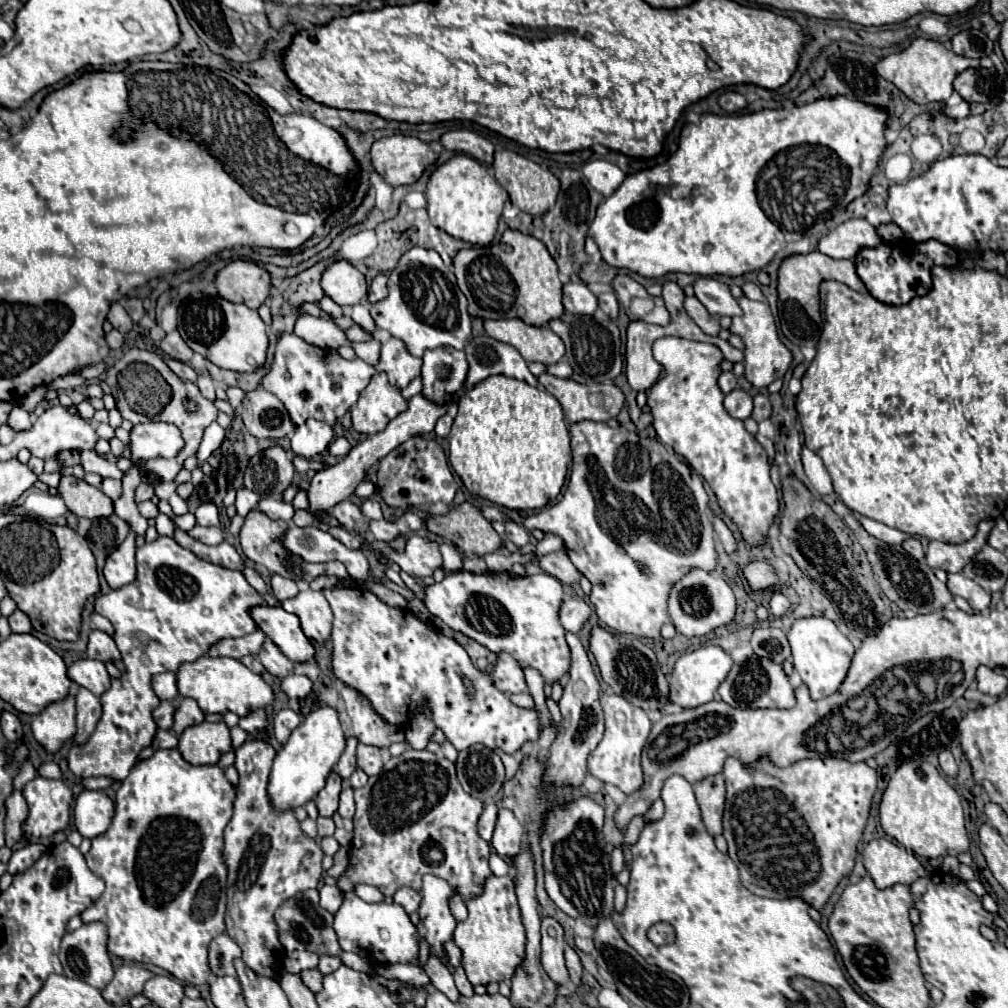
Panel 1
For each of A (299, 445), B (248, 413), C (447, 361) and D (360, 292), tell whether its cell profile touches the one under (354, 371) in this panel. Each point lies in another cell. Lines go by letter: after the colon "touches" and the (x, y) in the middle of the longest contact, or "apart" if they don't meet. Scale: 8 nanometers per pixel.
A: touches (317, 420)
B: touches (280, 401)
C: apart
D: apart

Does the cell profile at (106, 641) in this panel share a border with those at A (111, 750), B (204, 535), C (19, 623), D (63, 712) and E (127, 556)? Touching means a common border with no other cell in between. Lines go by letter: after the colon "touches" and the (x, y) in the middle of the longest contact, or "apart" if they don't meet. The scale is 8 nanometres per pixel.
A: touches (116, 646)
B: apart
C: apart
D: apart
E: apart

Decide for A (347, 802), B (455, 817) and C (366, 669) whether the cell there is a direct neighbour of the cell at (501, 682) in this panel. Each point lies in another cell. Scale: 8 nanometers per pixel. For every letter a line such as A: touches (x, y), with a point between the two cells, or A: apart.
A: apart
B: apart
C: touches (496, 686)

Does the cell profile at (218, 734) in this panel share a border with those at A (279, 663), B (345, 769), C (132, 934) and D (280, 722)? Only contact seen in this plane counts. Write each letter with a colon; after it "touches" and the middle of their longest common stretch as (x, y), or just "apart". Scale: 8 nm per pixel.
A: apart
B: apart
C: touches (191, 763)
D: apart

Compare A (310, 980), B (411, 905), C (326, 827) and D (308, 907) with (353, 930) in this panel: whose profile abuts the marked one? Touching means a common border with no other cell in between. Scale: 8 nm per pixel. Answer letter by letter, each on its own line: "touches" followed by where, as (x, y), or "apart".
A: apart
B: touches (401, 907)
C: apart
D: touches (336, 934)

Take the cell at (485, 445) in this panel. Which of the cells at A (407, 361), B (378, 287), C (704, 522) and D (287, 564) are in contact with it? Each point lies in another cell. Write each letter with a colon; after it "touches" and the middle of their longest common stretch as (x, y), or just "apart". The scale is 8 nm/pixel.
A: apart
B: apart
C: touches (570, 447)
D: apart

